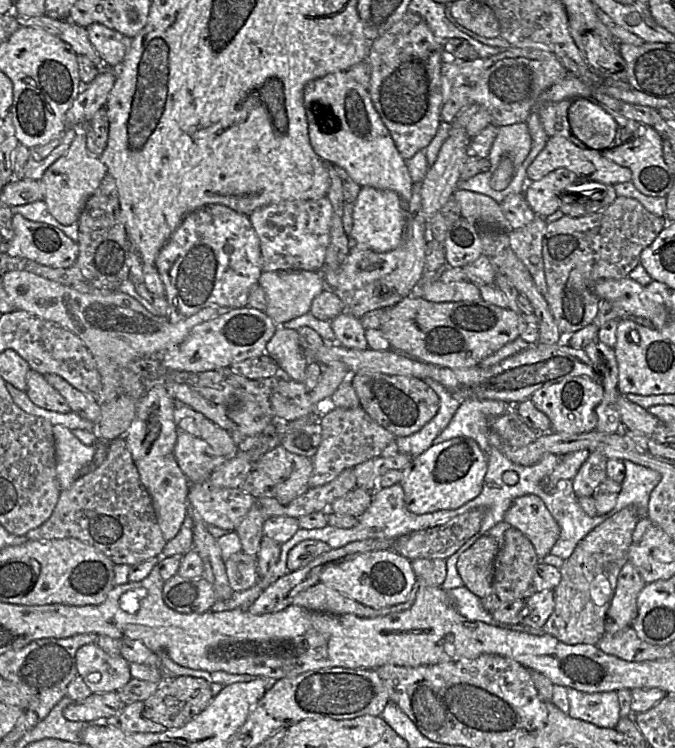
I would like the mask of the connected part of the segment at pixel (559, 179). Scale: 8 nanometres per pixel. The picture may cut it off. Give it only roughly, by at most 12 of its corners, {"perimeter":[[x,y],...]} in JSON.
{"perimeter":[[558,168],[527,183],[526,201],[545,218],[559,209],[561,192],[578,180]]}

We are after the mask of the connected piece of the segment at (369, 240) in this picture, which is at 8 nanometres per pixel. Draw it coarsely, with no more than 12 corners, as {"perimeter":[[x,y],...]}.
{"perimeter":[[361,187],[349,238],[359,249],[401,244],[406,206],[394,191]]}

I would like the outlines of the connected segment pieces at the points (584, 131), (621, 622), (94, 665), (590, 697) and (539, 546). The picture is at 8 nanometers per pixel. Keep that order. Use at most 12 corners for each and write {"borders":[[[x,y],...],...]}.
{"borders":[[[591,98],[568,109],[572,134],[603,151],[614,142],[616,122]],[[627,561],[606,612],[604,634],[631,627],[645,585]],[[96,643],[77,650],[76,667],[92,693],[118,691],[128,661]],[[565,688],[569,717],[615,729],[617,691]],[[536,495],[515,499],[504,522],[530,540],[540,561],[560,537]]]}

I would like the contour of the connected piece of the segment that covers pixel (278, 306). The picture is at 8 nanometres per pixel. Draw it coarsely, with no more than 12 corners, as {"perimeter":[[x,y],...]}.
{"perimeter":[[263,271],[265,313],[277,326],[308,313],[320,272]]}

